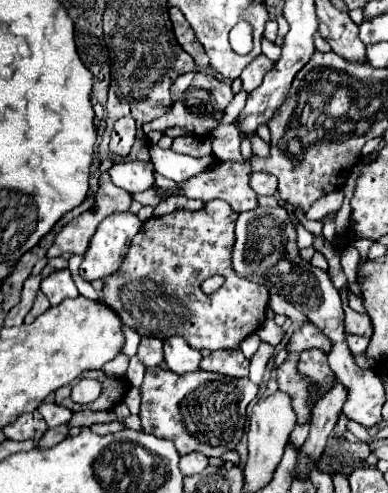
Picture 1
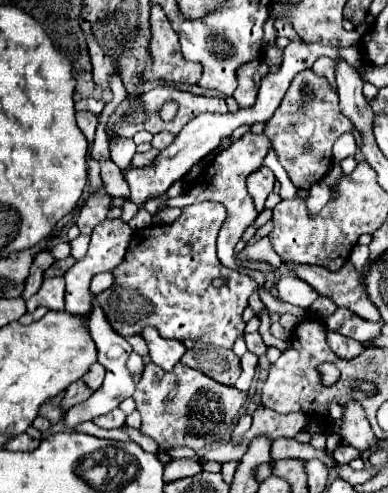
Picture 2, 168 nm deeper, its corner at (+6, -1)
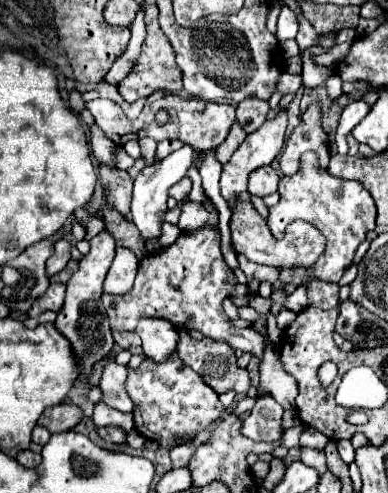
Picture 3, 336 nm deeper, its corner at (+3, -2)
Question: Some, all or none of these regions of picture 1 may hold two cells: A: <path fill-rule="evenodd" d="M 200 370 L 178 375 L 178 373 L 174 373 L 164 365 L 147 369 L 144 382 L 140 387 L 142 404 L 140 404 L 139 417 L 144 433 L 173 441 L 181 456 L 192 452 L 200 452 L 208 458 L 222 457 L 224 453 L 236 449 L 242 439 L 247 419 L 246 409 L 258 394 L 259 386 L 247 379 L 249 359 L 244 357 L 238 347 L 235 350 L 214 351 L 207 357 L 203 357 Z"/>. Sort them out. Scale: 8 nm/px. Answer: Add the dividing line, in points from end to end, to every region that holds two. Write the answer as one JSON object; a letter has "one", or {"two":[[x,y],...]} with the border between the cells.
{"A":{"two":[[201,371],[213,371],[229,376],[246,378]]}}

